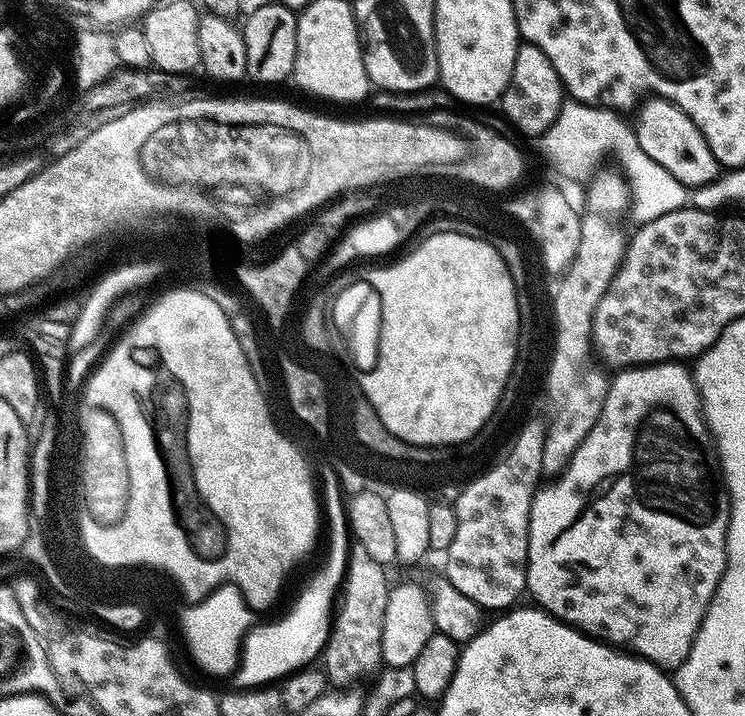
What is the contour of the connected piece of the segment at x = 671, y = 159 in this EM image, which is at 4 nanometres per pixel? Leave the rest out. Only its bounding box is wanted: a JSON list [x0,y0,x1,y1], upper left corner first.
[634,98,722,186]

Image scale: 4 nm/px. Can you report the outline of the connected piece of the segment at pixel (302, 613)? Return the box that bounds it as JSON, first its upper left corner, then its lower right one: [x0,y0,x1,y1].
[234,488,350,690]

